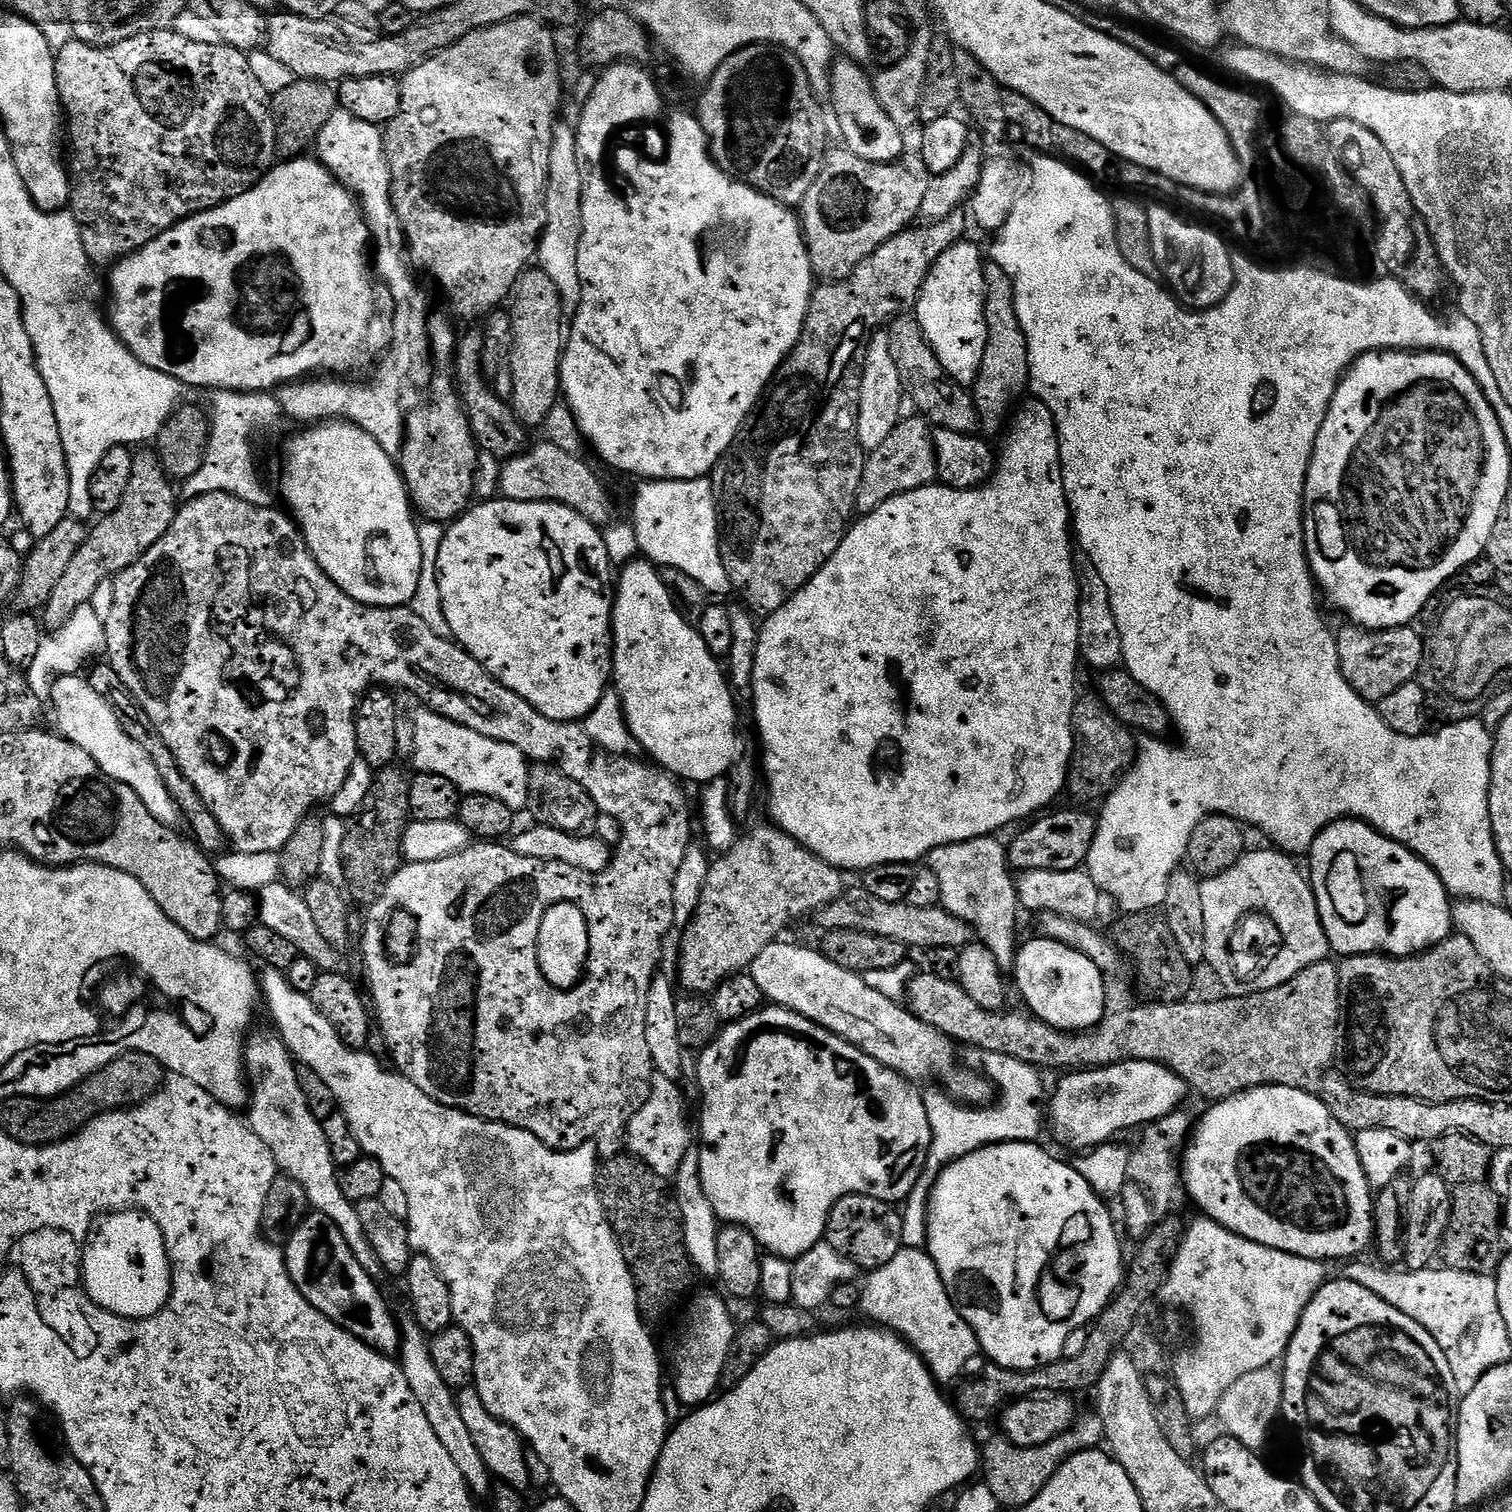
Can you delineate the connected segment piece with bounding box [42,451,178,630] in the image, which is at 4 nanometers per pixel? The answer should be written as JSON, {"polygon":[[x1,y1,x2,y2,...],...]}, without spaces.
{"polygon":[[155,451,135,453,134,474,130,478,126,498,122,498,122,506,108,516,100,516,97,524,91,525,86,542,82,542,82,550,74,554,66,574,62,574,58,586,54,586,54,594,50,594,48,603,42,609,43,623,49,629,60,628,74,610,93,599,91,596,99,590,100,584,107,585,134,566,134,562,138,562,138,558,142,558,142,554,146,554,146,550,150,550,150,546,154,546,154,542,170,530,178,511,178,492,172,487,173,481,164,471]]}

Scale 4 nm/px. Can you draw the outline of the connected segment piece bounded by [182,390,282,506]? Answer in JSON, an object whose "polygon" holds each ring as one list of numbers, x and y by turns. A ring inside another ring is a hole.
{"polygon":[[216,390,211,393,207,411,210,413,210,435,208,453,202,470,183,481,182,496,185,501,198,498,202,494,225,492,242,498,251,504,267,505,268,488,260,481,260,472,256,469,256,456,252,453,252,439,259,432,275,426,282,420,280,404,275,395,268,392,225,392]]}

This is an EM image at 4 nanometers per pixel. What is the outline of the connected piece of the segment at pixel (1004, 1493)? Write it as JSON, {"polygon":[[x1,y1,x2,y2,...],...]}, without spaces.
{"polygon":[[1092,1410,1088,1413,1077,1415,1076,1420,1058,1438,1050,1438,1042,1446,1018,1446,1014,1442,1005,1440,1003,1435,996,1434,993,1440,982,1444,982,1480,987,1484,1000,1506,1005,1509,1016,1508,1023,1510,1027,1504,1034,1502,1038,1494,1054,1478,1056,1471,1067,1460,1079,1452,1090,1452,1099,1449,1105,1443,1102,1418]]}

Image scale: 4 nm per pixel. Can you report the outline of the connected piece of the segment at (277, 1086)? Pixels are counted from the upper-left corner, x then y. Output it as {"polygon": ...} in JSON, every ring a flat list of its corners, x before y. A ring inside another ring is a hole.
{"polygon":[[275,1031,255,1032,247,1037,244,1049,244,1067,250,1077,250,1099,246,1104,248,1127,254,1134,258,1134,258,1138,262,1138,262,1142,266,1142,266,1146,270,1146,270,1154,274,1154,277,1169,283,1175,294,1178,294,1182,298,1182,298,1186,306,1190,309,1205,326,1218,330,1218,330,1222,334,1222,338,1230,342,1230,342,1238,346,1238,346,1244,350,1246,350,1250,354,1250,354,1258,362,1262,362,1270,369,1272,373,1278,383,1277,384,1267,378,1260,378,1254,374,1252,374,1246,370,1246,370,1238,366,1238,366,1230,362,1230,362,1218,358,1218,356,1205,342,1194,342,1186,338,1186,340,1173,330,1154,330,1142,326,1142,322,1121,314,1118,314,1114,310,1114,310,1106,306,1106,306,1094,302,1094,302,1086,298,1086,297,1065,292,1053]]}

